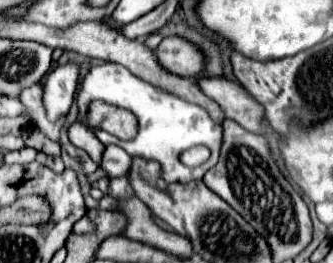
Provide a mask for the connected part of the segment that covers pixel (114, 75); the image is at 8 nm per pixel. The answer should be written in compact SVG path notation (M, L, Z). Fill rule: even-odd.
M103 63L103 65L91 67L91 71L85 75L85 79L81 83L81 91L77 95L79 117L83 117L87 111L87 105L97 99L105 101L113 107L121 107L121 109L131 111L139 121L137 137L131 141L121 141L121 139L109 135L107 131L95 131L97 139L103 145L117 145L117 147L125 149L131 157L139 157L145 161L159 161L161 163L161 177L165 183L199 181L199 179L203 179L203 175L211 167L215 167L215 163L219 159L219 151L221 151L223 127L217 125L203 107L189 103L189 101L185 101L161 87L155 87L147 81L141 81L129 69L125 69L123 65L117 65L117 63ZM197 145L207 145L211 149L211 159L207 159L199 167L187 167L177 161L177 157L183 151L197 147Z

